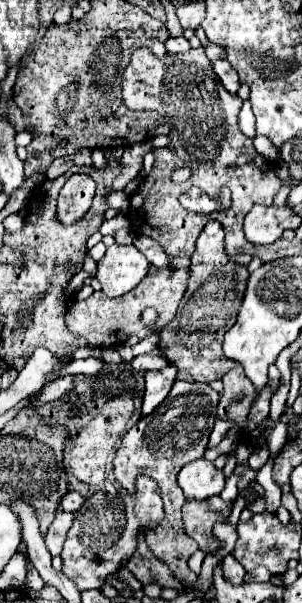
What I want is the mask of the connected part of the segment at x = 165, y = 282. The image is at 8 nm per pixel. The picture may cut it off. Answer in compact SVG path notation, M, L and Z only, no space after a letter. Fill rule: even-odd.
M150 264L146 278L128 294L124 294L120 298L108 298L104 292L94 292L90 298L78 300L76 306L72 306L72 310L66 314L66 326L72 334L84 336L88 340L88 344L96 346L96 348L123 345L130 334L136 334L140 340L144 340L150 334L154 334L156 330L162 330L168 322L172 322L186 288L188 288L188 272L184 268L166 270L166 268L156 268L154 264ZM148 306L158 312L158 322L154 326L144 326L140 322L140 314Z

